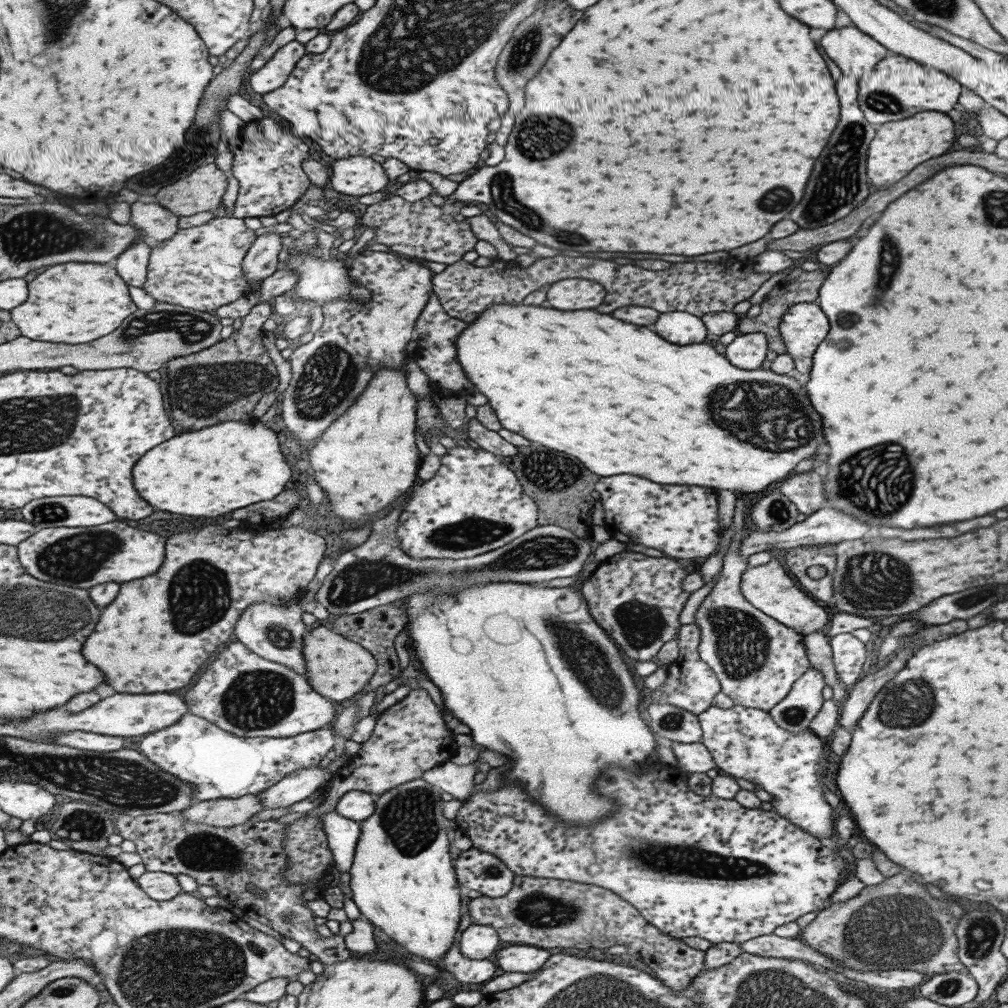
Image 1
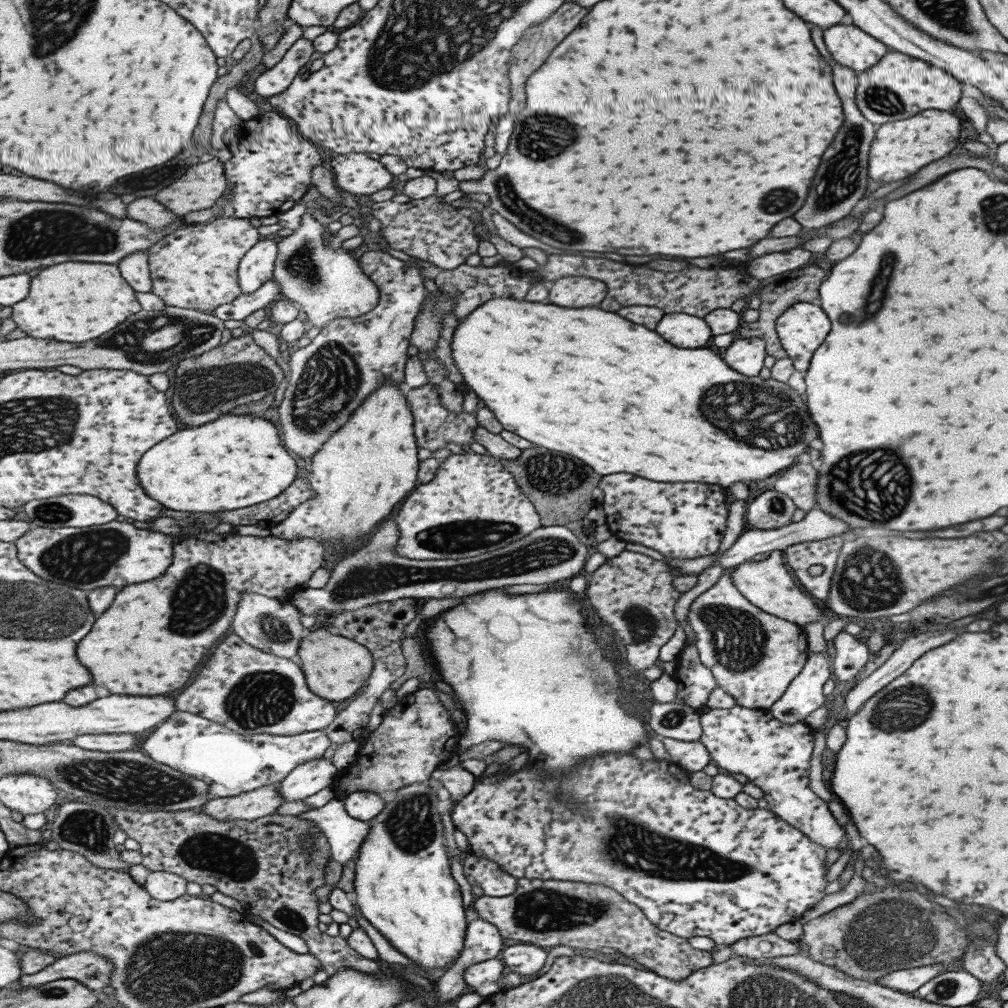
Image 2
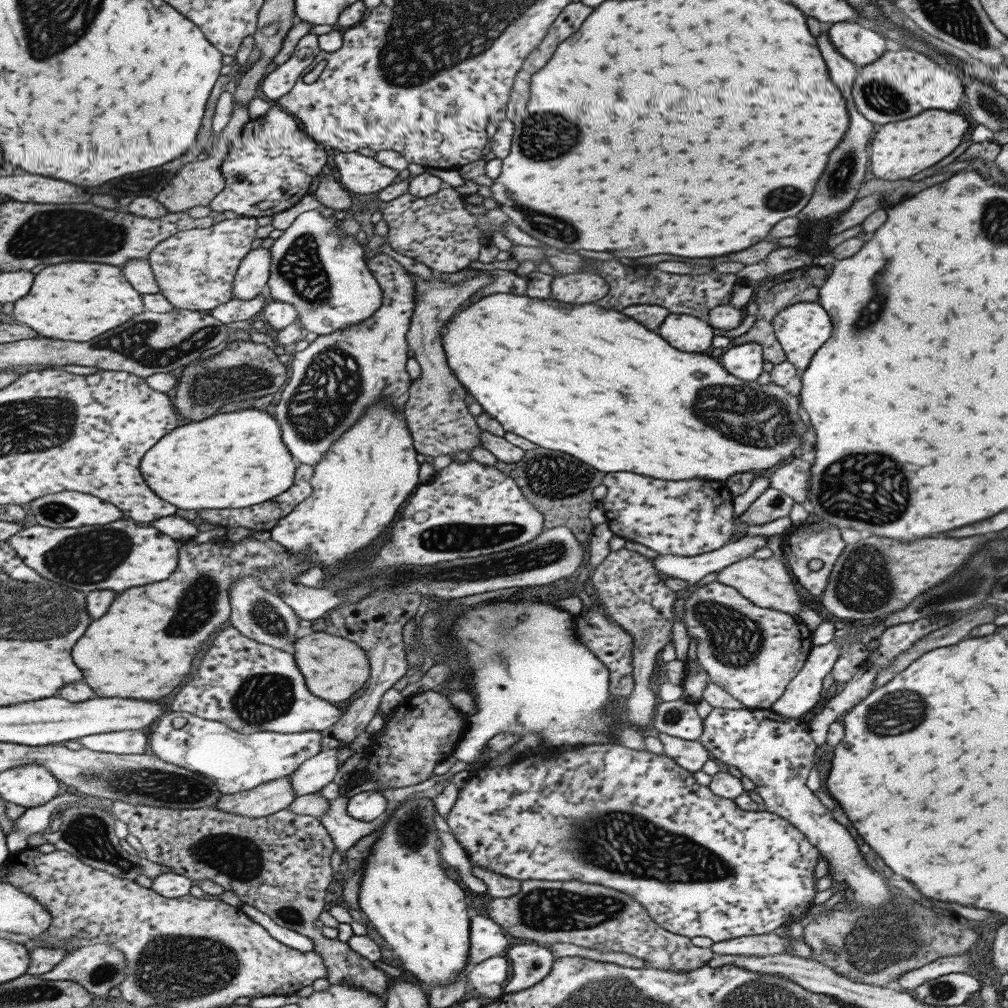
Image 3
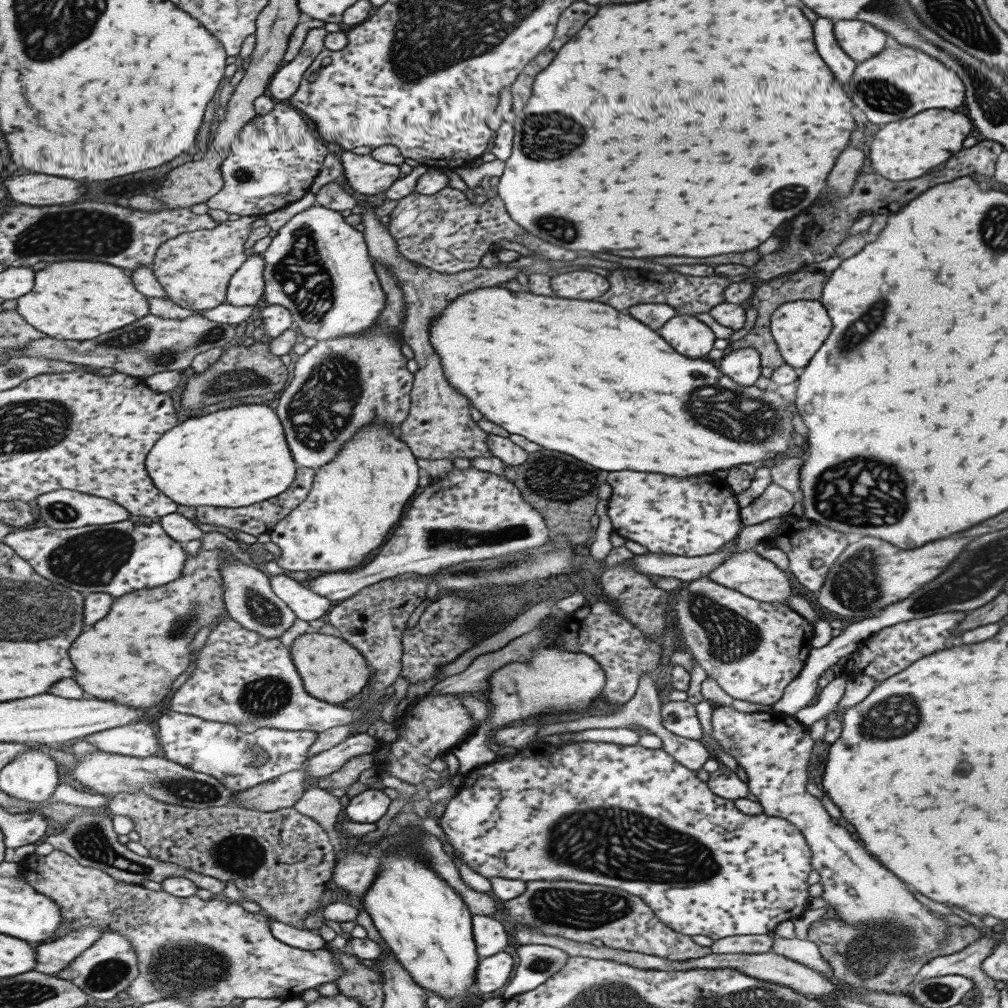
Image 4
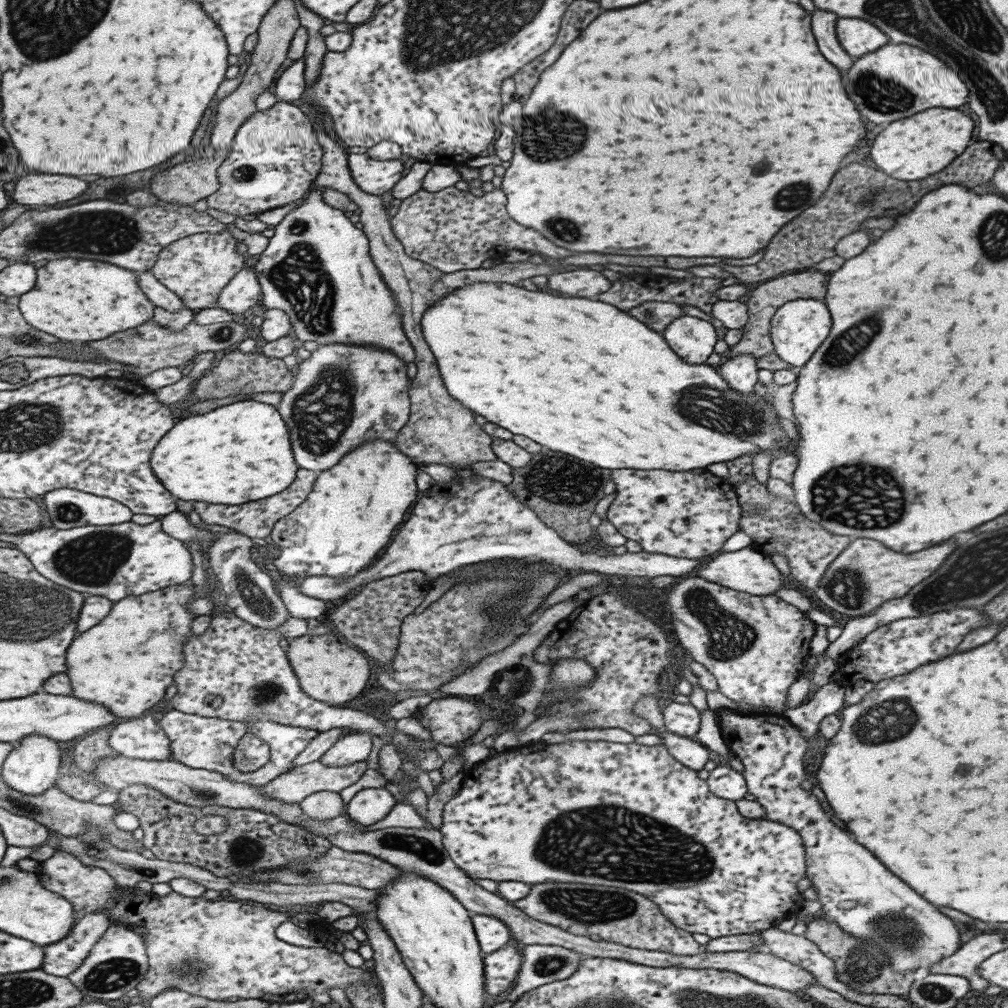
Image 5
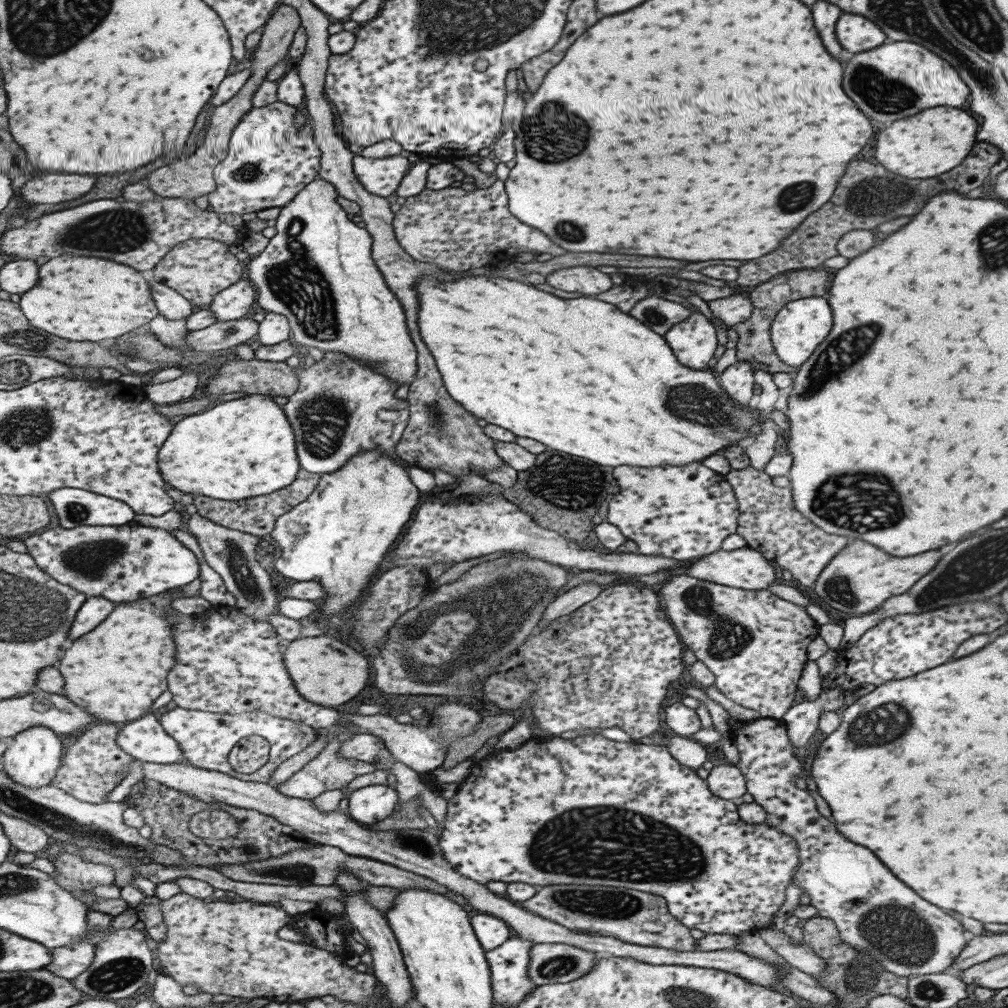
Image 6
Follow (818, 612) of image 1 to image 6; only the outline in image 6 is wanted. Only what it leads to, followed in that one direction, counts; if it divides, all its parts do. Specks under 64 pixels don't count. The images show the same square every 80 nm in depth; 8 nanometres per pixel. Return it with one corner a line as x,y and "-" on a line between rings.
747,546
731,551
716,550
711,554
697,558
695,562
691,561
689,567
685,570
685,575
697,580
753,591
766,590
769,585
778,579
778,573
778,569
771,562
767,561
760,552

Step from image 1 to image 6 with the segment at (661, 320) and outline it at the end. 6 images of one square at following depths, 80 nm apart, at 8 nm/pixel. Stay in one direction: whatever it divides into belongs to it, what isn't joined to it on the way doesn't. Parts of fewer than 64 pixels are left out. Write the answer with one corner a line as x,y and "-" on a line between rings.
696,309
696,311
689,314
687,319
671,326
662,337
665,339
667,346
673,351
680,365
693,370
701,370
708,368
707,362
711,360
713,351
717,348
715,336
717,334
713,325

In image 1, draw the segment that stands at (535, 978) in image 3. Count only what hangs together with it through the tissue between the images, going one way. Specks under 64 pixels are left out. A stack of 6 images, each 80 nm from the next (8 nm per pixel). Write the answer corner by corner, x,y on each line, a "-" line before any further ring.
509,944
495,954
493,961
504,973
531,973
539,970
549,956
546,949

